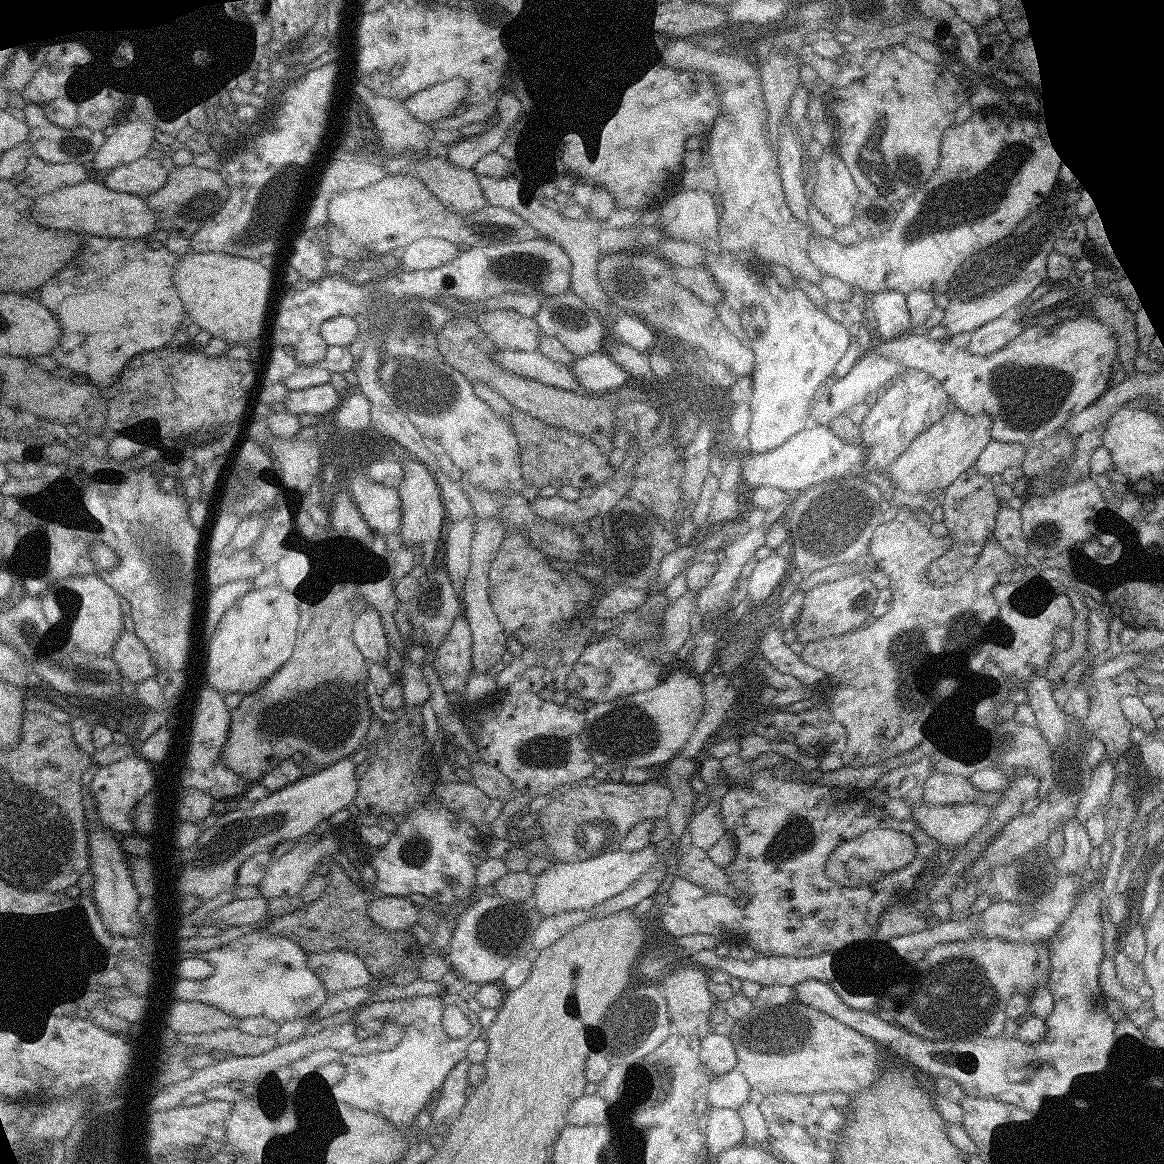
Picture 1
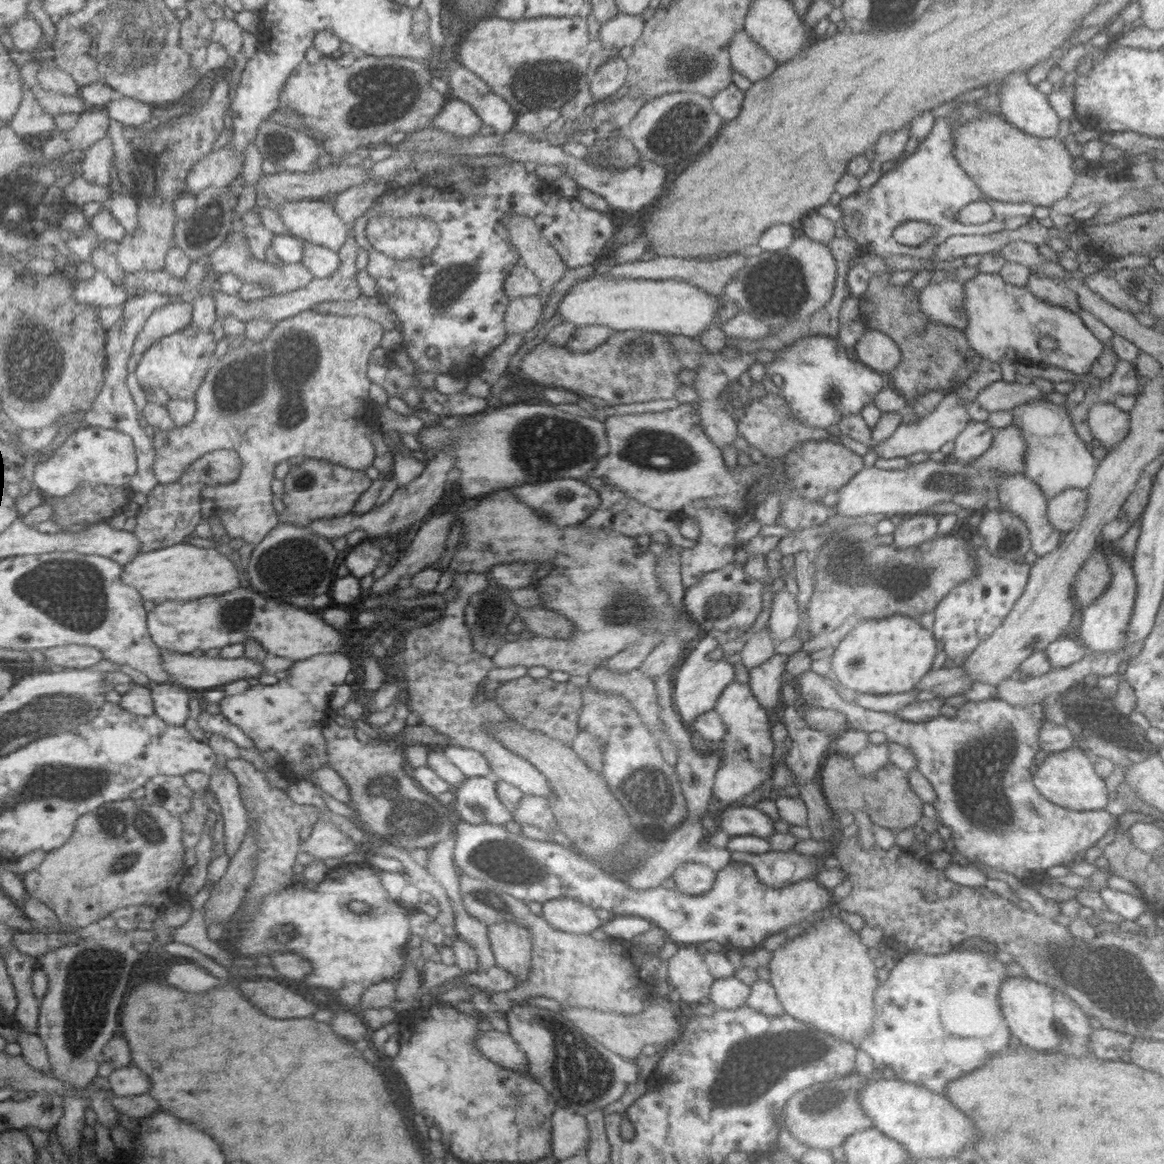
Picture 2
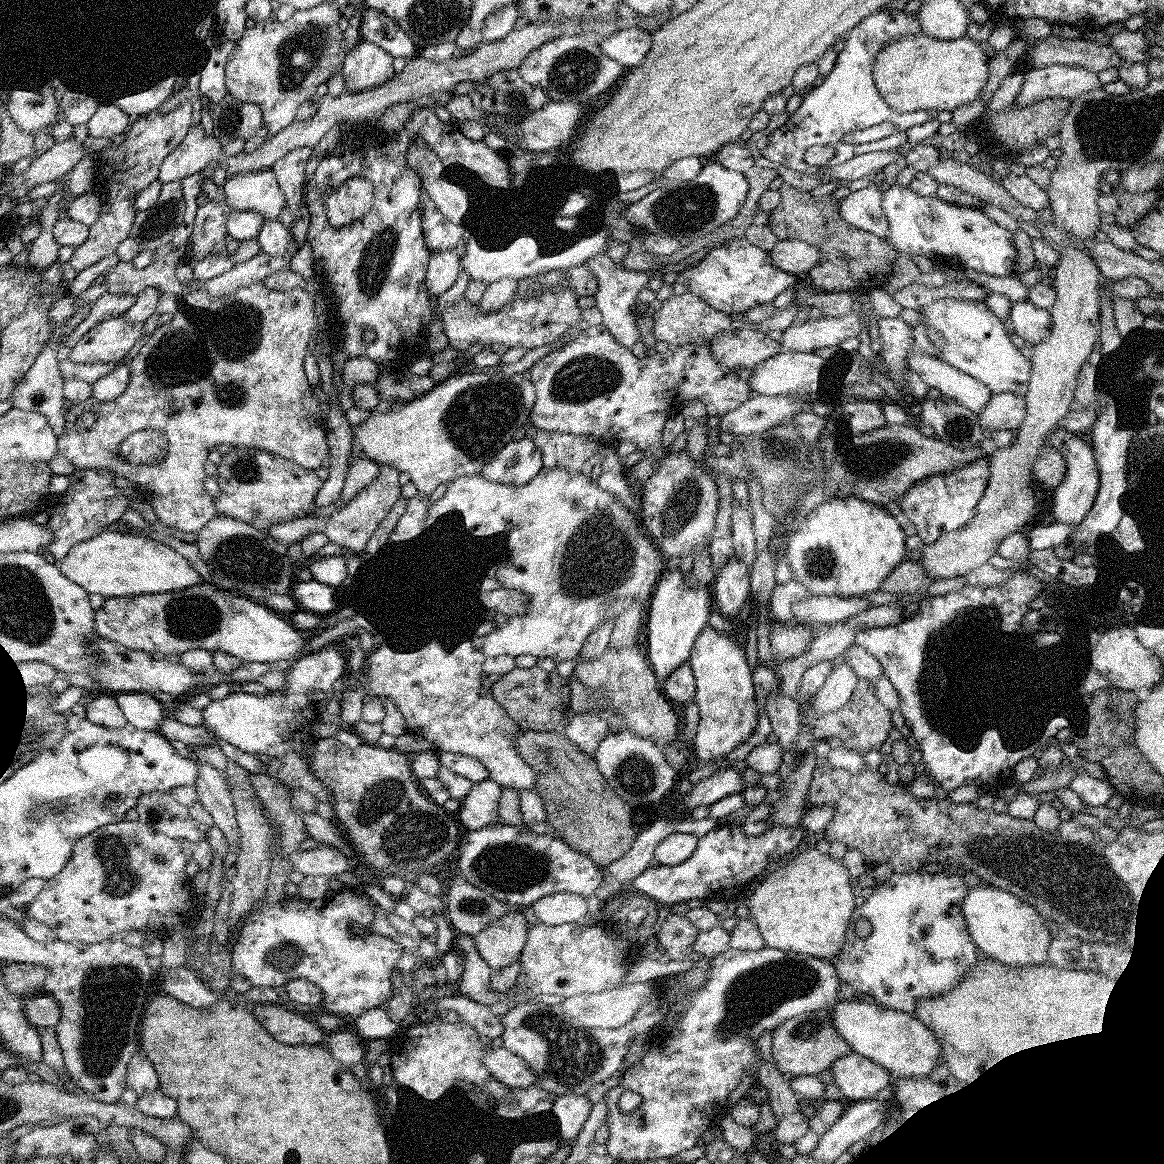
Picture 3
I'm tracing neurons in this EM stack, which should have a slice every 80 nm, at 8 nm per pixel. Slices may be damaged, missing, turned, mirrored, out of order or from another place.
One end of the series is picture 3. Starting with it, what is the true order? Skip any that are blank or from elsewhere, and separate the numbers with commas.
3, 2, 1

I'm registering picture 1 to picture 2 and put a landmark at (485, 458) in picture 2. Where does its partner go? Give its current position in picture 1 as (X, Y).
(685, 699)

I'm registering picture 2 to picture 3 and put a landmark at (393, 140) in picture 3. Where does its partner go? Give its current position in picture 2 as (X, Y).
(475, 197)

